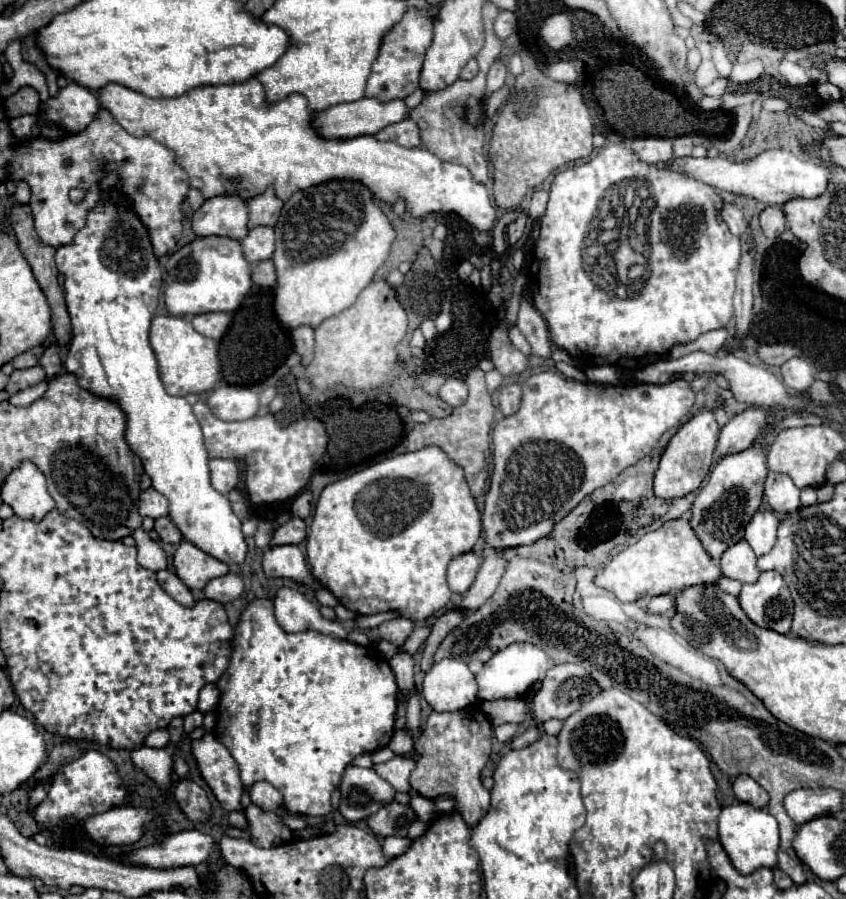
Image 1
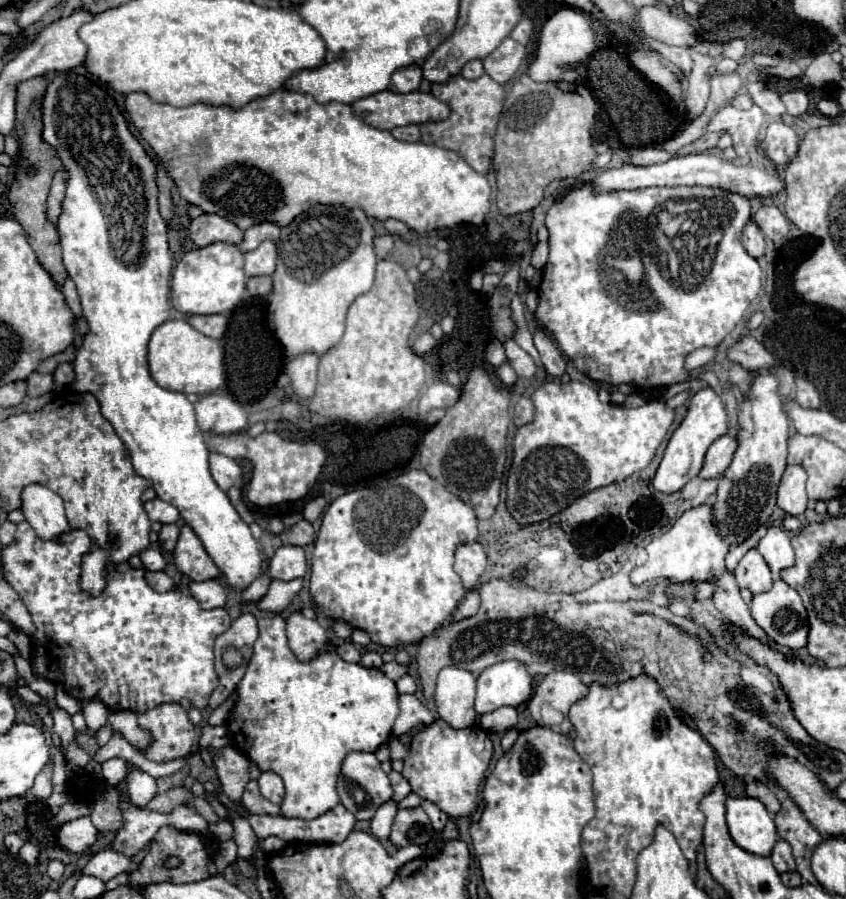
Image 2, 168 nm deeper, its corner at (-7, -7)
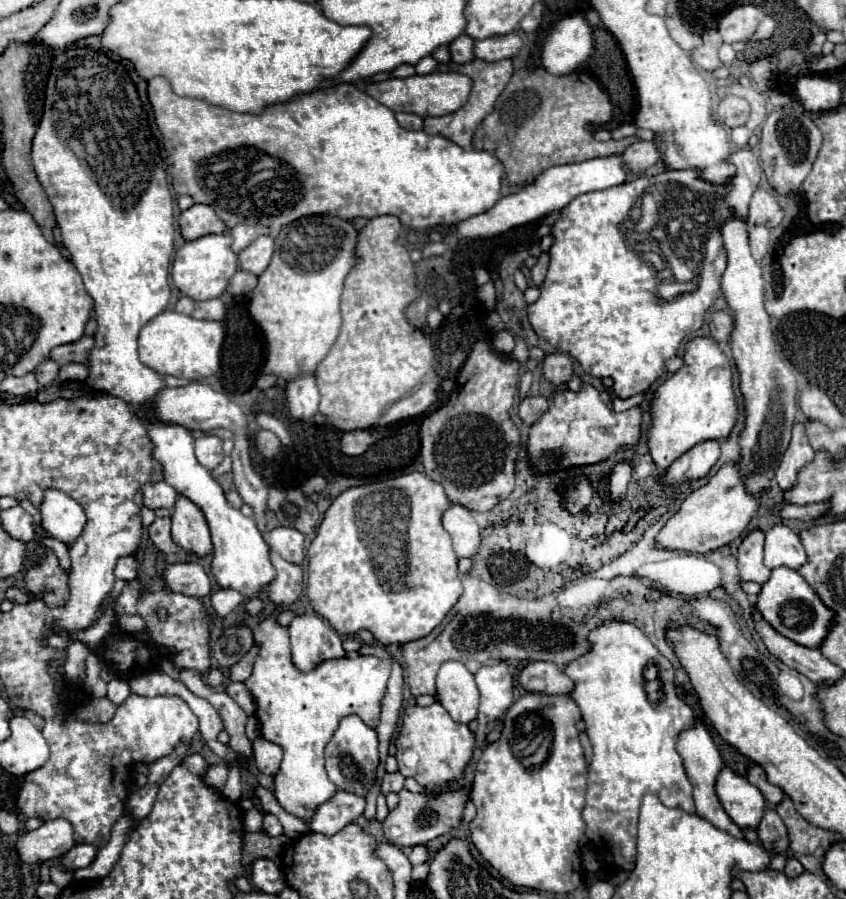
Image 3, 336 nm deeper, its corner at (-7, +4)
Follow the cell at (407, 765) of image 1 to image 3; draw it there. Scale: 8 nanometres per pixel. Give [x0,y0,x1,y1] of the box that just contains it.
[380,771,404,795]

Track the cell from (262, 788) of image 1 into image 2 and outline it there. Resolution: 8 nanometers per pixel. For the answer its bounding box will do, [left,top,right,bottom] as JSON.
[258,772,284,804]

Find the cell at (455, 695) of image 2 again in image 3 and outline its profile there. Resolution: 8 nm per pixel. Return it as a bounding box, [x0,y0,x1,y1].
[436,661,478,723]

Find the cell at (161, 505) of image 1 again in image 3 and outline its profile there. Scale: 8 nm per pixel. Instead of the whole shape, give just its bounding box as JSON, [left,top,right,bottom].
[142,481,178,509]

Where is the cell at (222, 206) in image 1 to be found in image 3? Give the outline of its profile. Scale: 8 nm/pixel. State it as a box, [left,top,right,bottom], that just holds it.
[180,205,228,239]

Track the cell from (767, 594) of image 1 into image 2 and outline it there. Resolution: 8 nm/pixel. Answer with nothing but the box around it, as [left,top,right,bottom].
[750,580,808,650]

